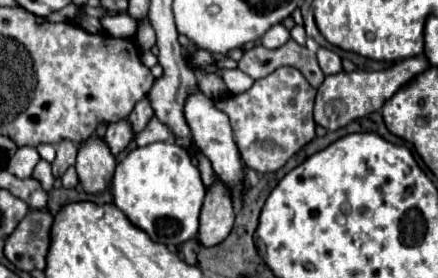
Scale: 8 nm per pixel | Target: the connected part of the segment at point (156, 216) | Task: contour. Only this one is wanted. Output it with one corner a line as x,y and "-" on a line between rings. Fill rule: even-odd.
175,141
151,143
147,147
133,149
117,163
111,193
115,205
135,227
169,249
177,249
197,235
205,187
201,183
199,169
193,165
187,151
179,149

